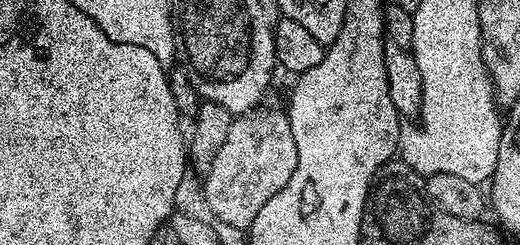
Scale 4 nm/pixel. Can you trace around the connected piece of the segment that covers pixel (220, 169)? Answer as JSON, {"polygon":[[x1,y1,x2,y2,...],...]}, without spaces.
{"polygon":[[266,108,233,118,228,135,202,181,204,197,215,220,230,227,249,228,259,209,285,187,297,168,298,147,287,112]]}

